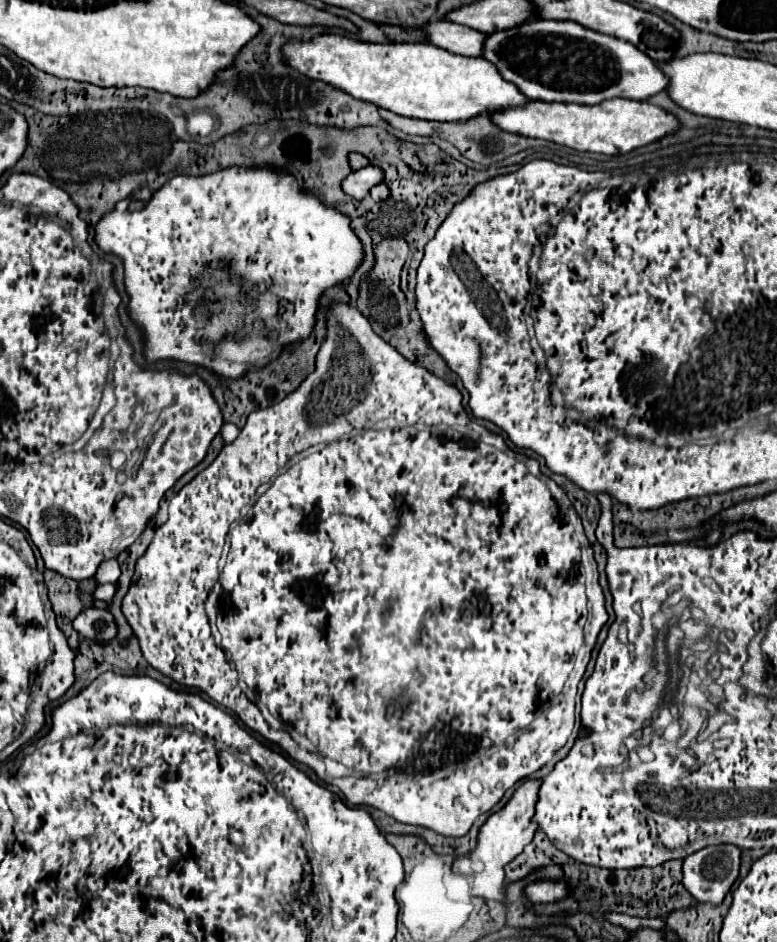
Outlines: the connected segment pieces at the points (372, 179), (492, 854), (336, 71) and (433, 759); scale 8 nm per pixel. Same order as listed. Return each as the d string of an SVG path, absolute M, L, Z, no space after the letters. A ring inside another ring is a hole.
M368 165L368 167L364 167L364 169L358 169L358 171L350 173L350 175L344 179L342 187L344 187L344 193L346 193L346 195L352 195L354 199L360 199L360 201L362 201L362 199L368 195L368 191L370 191L374 185L378 185L380 181L382 181L382 171L380 171L378 167Z
M528 779L524 781L512 795L512 799L496 813L488 817L488 821L482 825L480 835L478 835L478 845L470 855L456 857L452 871L460 873L466 877L472 877L472 895L484 897L484 899L494 899L494 901L504 901L504 865L508 865L520 851L532 841L536 833L536 823L532 819L536 799L538 799L538 789L540 789L540 779Z
M318 35L308 43L288 41L282 53L286 63L310 79L330 83L356 99L412 119L460 123L530 101L486 59L454 55L430 43L376 45L342 35Z
M336 301L328 307L324 317L326 339L316 355L316 369L286 399L268 409L250 413L240 435L232 443L224 445L208 469L198 473L178 491L178 495L172 497L168 521L156 529L150 547L136 561L130 589L122 599L122 613L140 643L144 659L156 671L172 677L181 686L197 688L218 705L234 711L246 727L248 715L264 711L268 727L260 727L260 735L278 743L292 759L312 767L322 781L340 787L352 805L376 807L400 823L428 827L448 837L462 837L470 831L478 815L490 811L510 787L538 771L560 747L566 745L574 727L574 697L578 681L584 675L584 663L590 663L596 637L608 621L608 613L604 609L604 599L596 601L600 599L596 593L592 593L594 597L584 593L586 589L596 589L586 587L588 579L580 573L580 549L588 539L566 493L552 479L544 479L544 483L528 473L524 461L490 445L490 431L466 415L460 391L392 351L392 347L372 331L368 319L364 319L354 305ZM266 483L270 485L268 491L254 501L256 489ZM248 501L254 501L252 523L256 523L256 539L264 539L264 527L272 523L272 555L240 555L240 563L232 559L232 563L226 563L220 573L218 561L230 533L230 525L240 519L240 509L246 507ZM560 513L574 525L574 535L572 527L566 529L566 519ZM200 599L207 599L206 611L188 611L188 607L200 607ZM212 636L217 643L222 637L220 647ZM578 659L582 669L576 665ZM328 761L336 761L352 773L332 773L328 769Z

